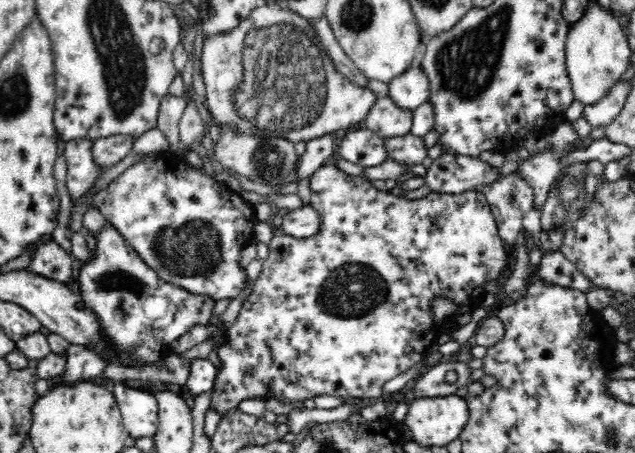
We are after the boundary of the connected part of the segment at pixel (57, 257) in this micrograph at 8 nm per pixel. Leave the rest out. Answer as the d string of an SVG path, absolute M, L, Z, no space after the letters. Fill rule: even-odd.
M52 239L37 248L33 263L26 270L34 274L42 274L55 281L68 283L72 274L73 261L74 257Z

